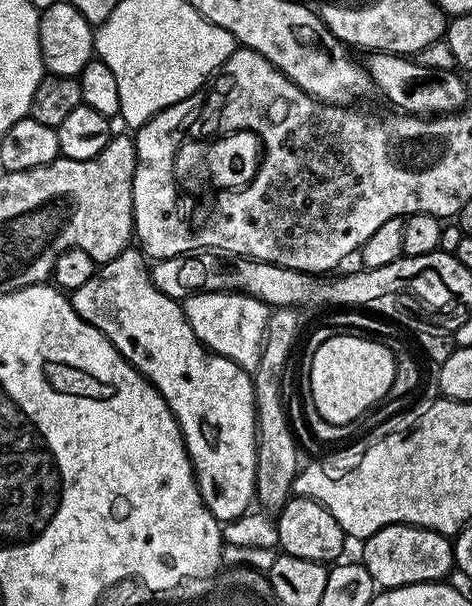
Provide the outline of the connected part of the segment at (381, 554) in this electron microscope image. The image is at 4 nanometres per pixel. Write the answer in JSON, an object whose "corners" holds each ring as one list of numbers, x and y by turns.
{"corners":[[394,523,362,540,361,547,362,565,369,569,375,586,379,589,443,581,455,567,455,548,452,540,446,535,430,531,427,527,410,527,407,523]]}

